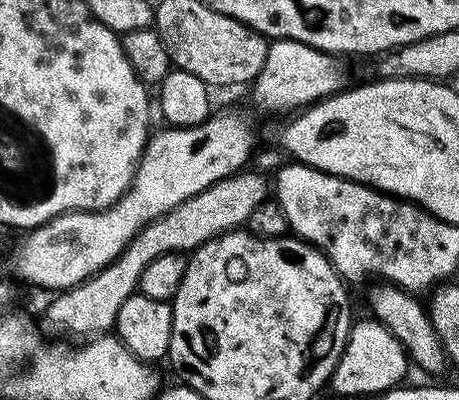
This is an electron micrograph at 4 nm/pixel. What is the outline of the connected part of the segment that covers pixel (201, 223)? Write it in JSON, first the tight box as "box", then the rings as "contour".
{"box":[45,172,267,340],"contour":[[[251,172],[233,174],[204,188],[204,192],[196,192],[196,196],[184,200],[184,204],[176,204],[176,208],[139,230],[138,235],[126,245],[124,252],[112,264],[78,286],[73,286],[71,290],[63,290],[51,297],[54,299],[46,310],[45,329],[67,334],[70,340],[89,340],[109,335],[114,329],[116,312],[120,312],[128,296],[135,294],[140,275],[152,260],[156,260],[156,256],[185,255],[220,234],[245,227],[248,212],[257,210],[267,198],[267,175]]]}

